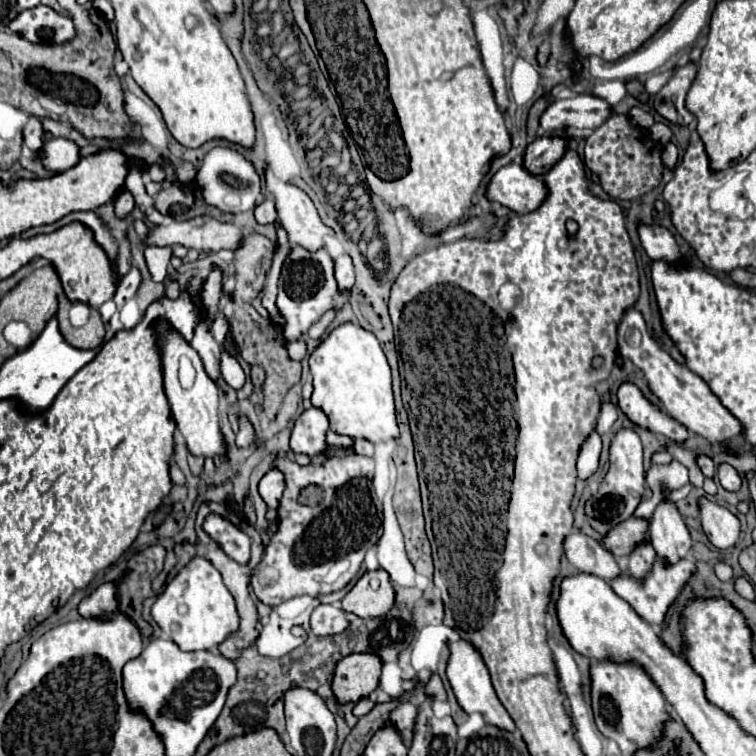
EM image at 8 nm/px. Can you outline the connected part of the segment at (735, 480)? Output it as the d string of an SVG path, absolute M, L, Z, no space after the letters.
M722 464L722 466L718 468L718 474L720 474L720 484L722 484L726 490L738 490L738 488L740 488L742 476L736 474L736 472L732 470L732 466Z

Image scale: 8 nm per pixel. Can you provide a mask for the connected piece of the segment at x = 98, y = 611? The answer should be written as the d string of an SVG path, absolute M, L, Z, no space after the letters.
M116 582L100 585L91 594L87 595L78 607L84 618L98 617L105 612L113 612L118 608L116 599Z

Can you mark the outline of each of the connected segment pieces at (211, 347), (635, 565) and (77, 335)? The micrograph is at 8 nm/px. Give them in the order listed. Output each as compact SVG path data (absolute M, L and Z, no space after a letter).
M202 318L194 330L194 338L190 344L194 346L194 350L198 350L210 378L218 380L218 376L220 376L220 346L212 338L210 324L212 322L208 318Z
M646 538L628 556L628 570L630 570L630 574L638 574L638 578L642 578L642 574L646 574L646 570L650 570L654 558L656 558L656 550L652 548L650 538Z
M92 308L90 320L84 324L84 328L80 328L80 332L78 332L78 328L68 326L68 334L70 334L68 342L72 346L80 346L80 350L94 350L94 348L102 346L102 342L104 342L104 324L100 320L98 310Z

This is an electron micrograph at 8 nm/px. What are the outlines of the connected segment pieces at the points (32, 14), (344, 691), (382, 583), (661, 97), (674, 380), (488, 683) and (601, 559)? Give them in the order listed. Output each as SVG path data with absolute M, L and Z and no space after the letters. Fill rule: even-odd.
M44 4L18 14L18 18L10 22L10 28L36 44L62 44L76 34L72 16L60 14Z
M350 654L336 664L332 692L338 704L358 702L378 686L380 658L376 654Z
M384 570L366 572L342 598L342 610L360 618L378 618L394 604L394 590Z
M690 62L686 66L680 66L680 68L674 70L674 76L668 80L668 84L656 94L654 108L668 122L688 126L694 120L694 116L684 106L688 86L692 84L694 76L696 76L696 64L694 62Z
M630 308L624 314L624 318L618 326L618 348L620 348L622 358L632 360L632 364L644 372L650 392L662 402L664 410L670 412L668 416L678 420L680 424L684 424L690 432L700 434L700 436L708 438L710 442L722 442L722 440L734 438L742 432L740 422L720 404L720 400L710 392L708 384L700 376L696 376L692 370L688 370L684 364L678 364L670 356L670 352L662 348L662 342L646 326L644 316L634 308ZM630 328L638 328L642 332L642 342L638 348L628 346L628 342L626 342L626 330L630 330Z
M456 640L456 642L448 642L450 648L450 658L448 658L448 668L446 668L446 676L448 682L454 690L454 696L458 700L458 704L462 706L464 712L468 714L482 714L484 722L492 724L492 726L502 726L506 730L514 730L514 722L510 718L510 714L506 712L506 708L502 706L502 702L498 700L492 680L490 680L490 672L480 656L480 652L468 642L468 640Z
M572 532L564 538L564 554L578 572L588 572L600 578L614 578L620 566L614 556L600 546L598 540Z

